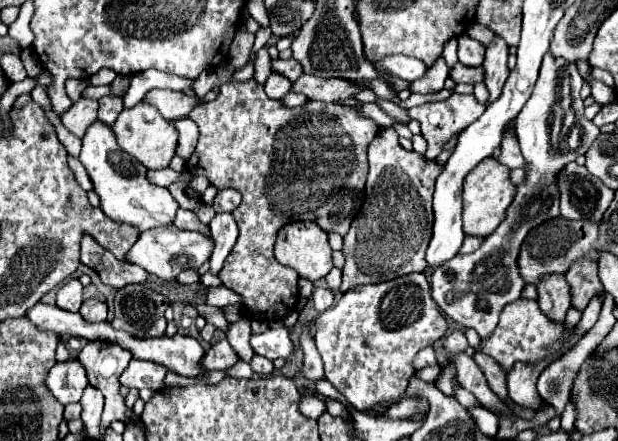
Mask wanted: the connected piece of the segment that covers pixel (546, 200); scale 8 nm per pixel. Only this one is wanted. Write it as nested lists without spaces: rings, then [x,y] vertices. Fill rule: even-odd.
[[[551,53],[543,57],[535,89],[515,119],[515,133],[527,163],[525,181],[517,185],[517,193],[501,225],[481,243],[479,249],[469,255],[457,255],[451,261],[445,261],[431,275],[433,299],[441,311],[453,321],[475,329],[481,339],[489,339],[493,335],[503,307],[511,301],[517,301],[523,287],[527,285],[517,265],[519,249],[535,225],[559,215],[557,175],[565,169],[567,163],[577,159],[581,147],[589,147],[599,135],[599,127],[583,117],[585,105],[579,97],[581,85],[583,79],[577,69],[567,69],[567,63],[551,57]]]

